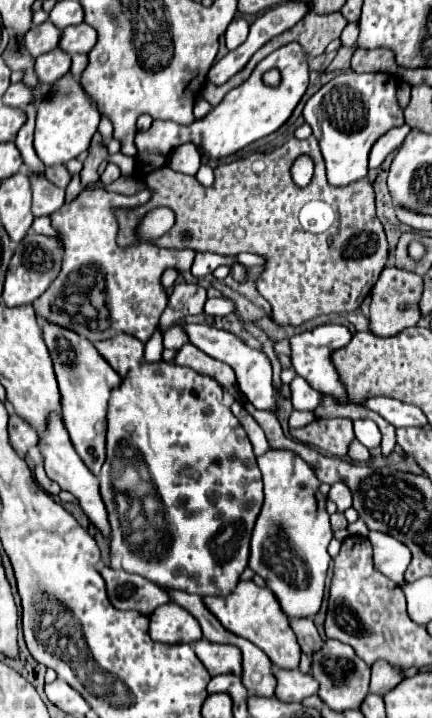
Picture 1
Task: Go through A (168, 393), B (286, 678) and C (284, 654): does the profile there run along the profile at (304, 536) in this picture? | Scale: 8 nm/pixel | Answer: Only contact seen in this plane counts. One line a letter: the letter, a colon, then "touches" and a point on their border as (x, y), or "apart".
A: touches (260, 508)
B: apart
C: touches (278, 602)

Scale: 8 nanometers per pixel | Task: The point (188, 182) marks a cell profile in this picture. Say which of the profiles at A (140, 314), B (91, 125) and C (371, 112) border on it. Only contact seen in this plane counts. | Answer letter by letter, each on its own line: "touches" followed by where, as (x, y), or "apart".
A: touches (139, 222)
B: apart
C: touches (325, 167)

